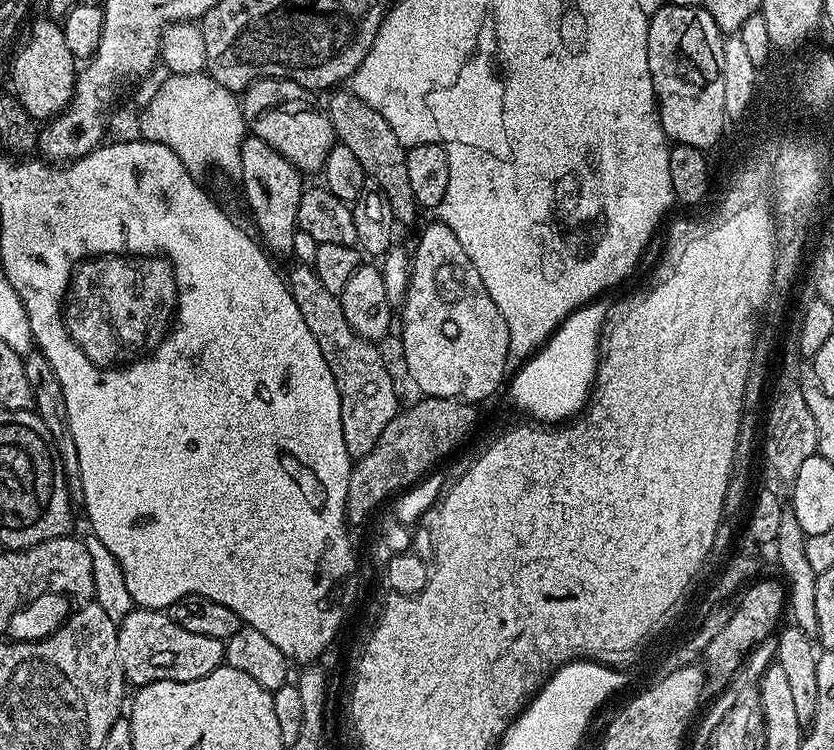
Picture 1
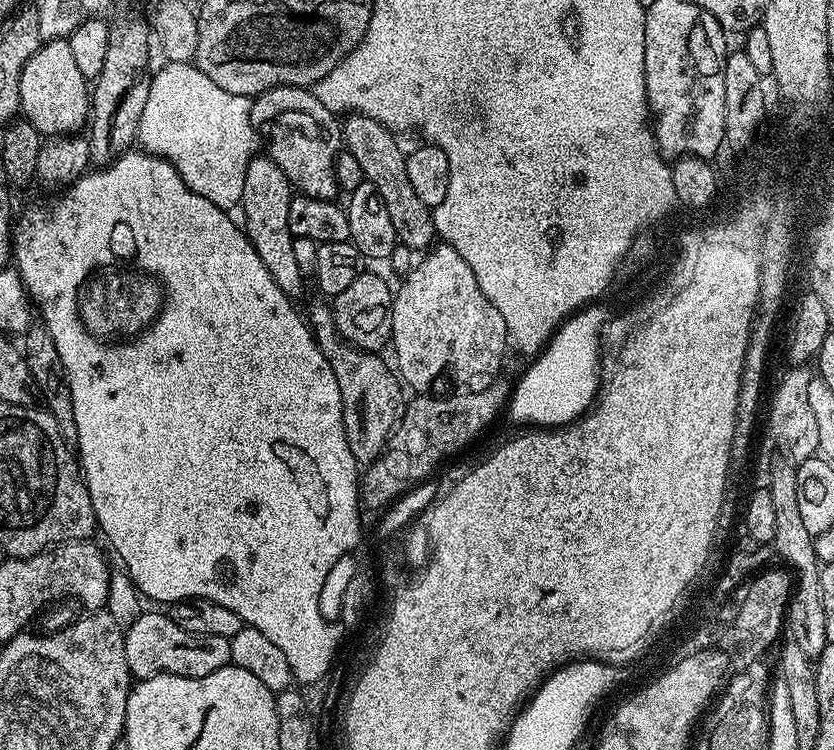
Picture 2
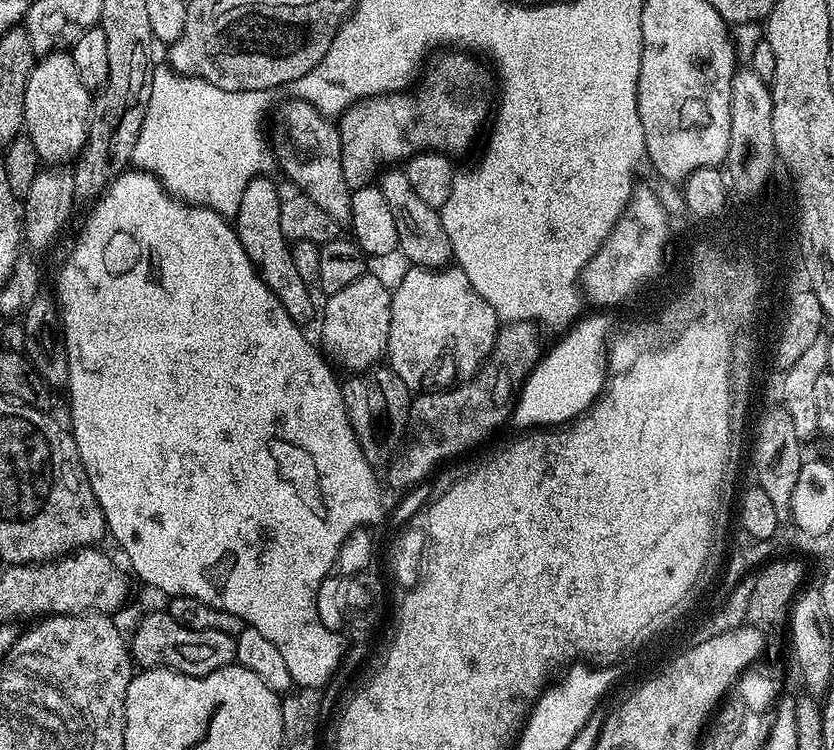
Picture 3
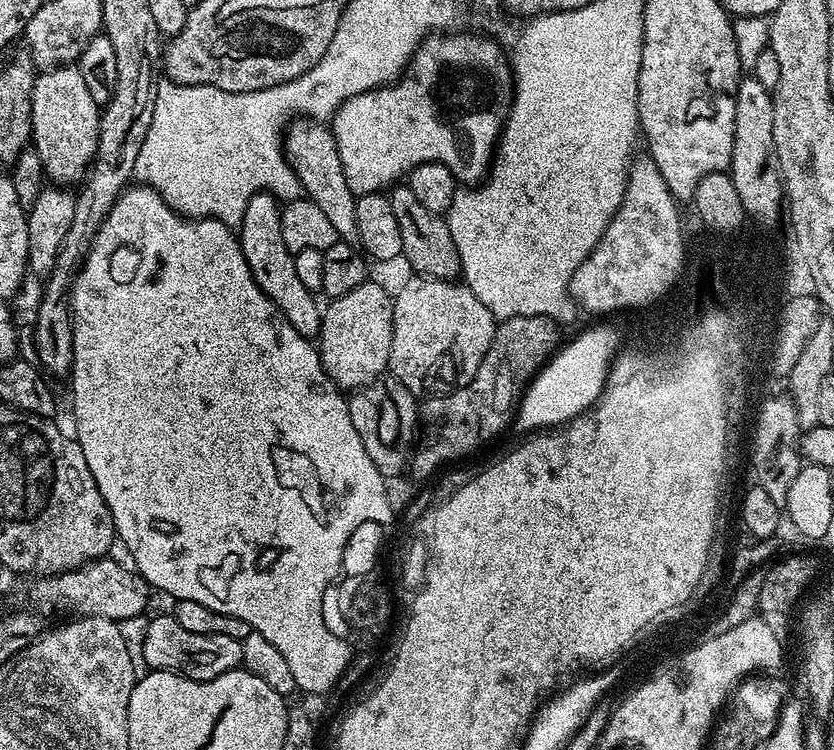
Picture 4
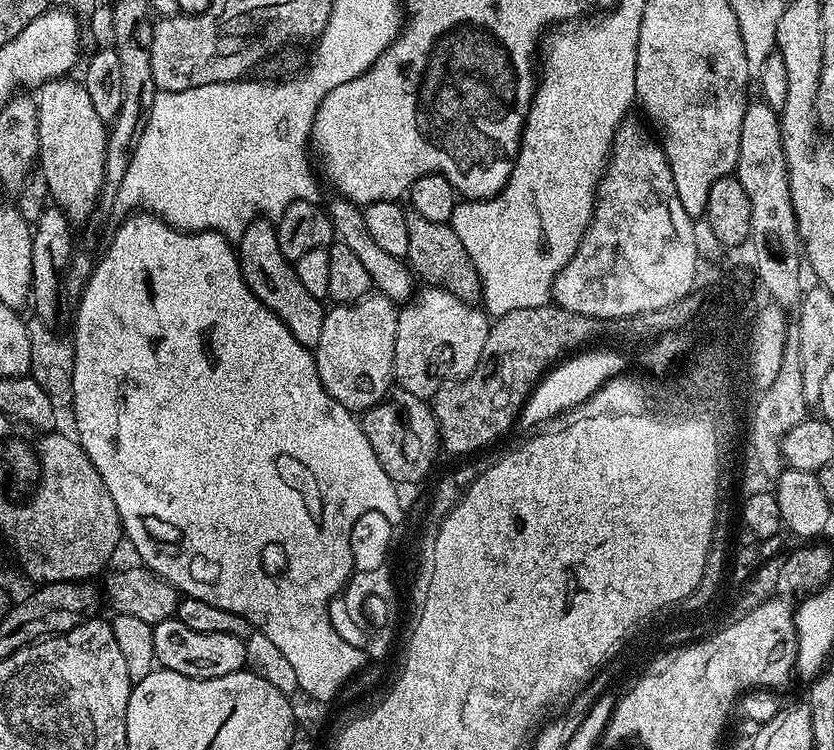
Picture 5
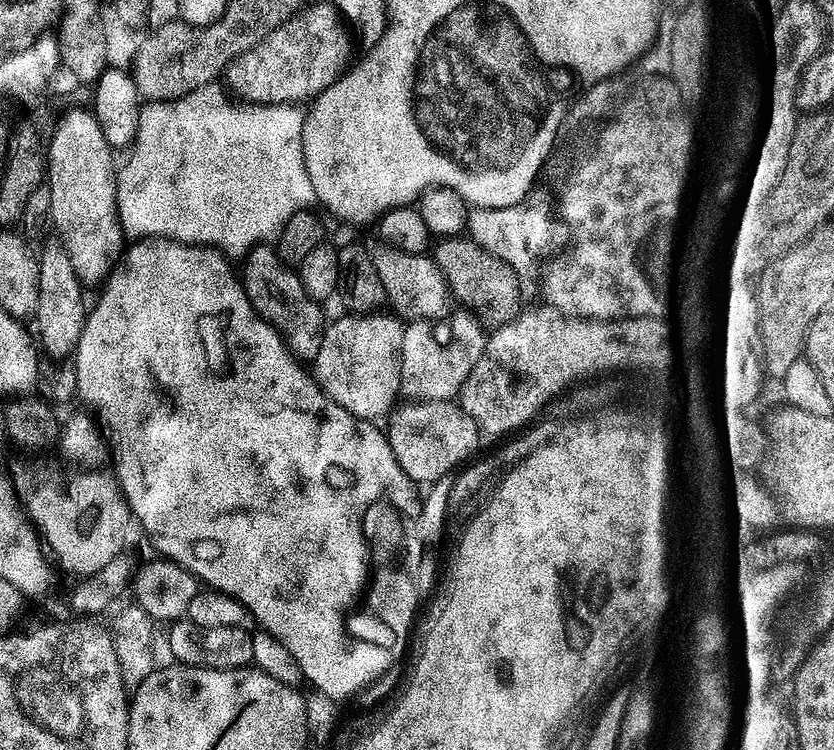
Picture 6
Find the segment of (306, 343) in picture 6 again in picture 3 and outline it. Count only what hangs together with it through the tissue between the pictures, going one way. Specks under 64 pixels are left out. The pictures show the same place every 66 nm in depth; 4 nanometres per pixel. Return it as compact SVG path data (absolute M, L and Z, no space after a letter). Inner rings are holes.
M267 175L255 176L246 186L242 194L242 202L238 206L234 217L234 227L250 262L256 267L256 273L266 282L266 286L282 302L286 309L286 314L294 318L297 324L307 325L307 320L312 315L317 315L318 304L312 301L313 289L306 282L302 282L298 270L294 267L292 257L292 244L282 234L282 210L280 201L282 193L276 189L276 184L272 180L267 180Z

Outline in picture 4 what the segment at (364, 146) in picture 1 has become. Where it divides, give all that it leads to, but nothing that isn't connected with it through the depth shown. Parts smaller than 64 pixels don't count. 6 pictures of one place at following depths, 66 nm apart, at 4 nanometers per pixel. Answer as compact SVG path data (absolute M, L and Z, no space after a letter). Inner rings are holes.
M407 186L393 187L388 201L394 209L394 218L398 218L398 230L402 230L403 259L408 260L409 266L413 268L411 271L421 276L433 276L436 280L456 280L461 275L460 259L458 258L458 246L454 246L454 238L450 238L447 219L441 213L426 210L426 206L418 202L414 190L410 190Z

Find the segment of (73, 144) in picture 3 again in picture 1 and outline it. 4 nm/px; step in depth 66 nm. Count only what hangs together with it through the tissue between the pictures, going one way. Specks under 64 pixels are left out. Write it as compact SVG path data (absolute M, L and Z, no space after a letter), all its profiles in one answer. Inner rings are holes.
M47 19L33 22L29 44L18 49L12 60L11 91L37 122L47 122L64 111L76 92L78 61L66 46L63 27L55 19Z

